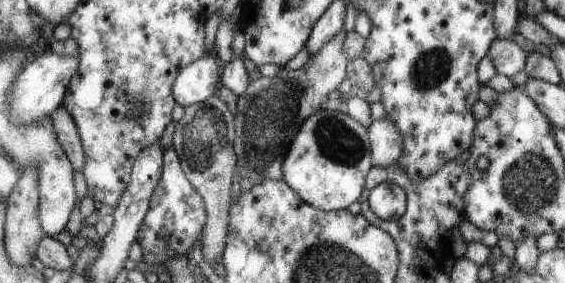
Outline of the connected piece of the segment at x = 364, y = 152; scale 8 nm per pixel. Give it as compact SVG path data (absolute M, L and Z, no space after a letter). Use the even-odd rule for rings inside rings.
M321 108L299 125L282 161L281 178L311 207L326 212L341 211L358 201L371 167L370 138L366 127L345 111Z

